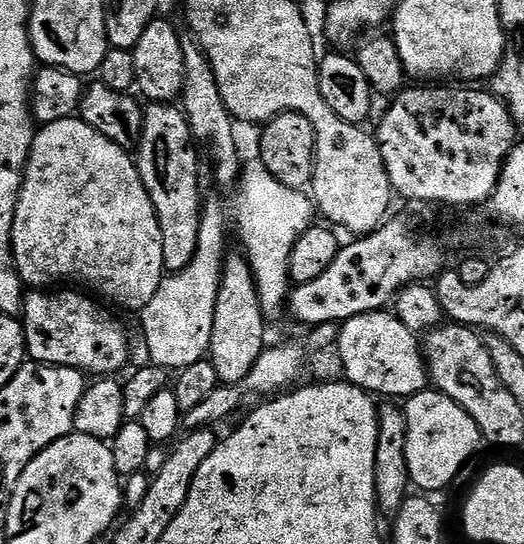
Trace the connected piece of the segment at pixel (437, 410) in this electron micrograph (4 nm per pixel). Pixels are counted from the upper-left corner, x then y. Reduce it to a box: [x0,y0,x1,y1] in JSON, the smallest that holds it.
[404,389,482,492]

